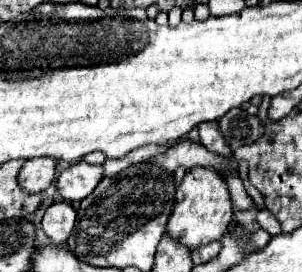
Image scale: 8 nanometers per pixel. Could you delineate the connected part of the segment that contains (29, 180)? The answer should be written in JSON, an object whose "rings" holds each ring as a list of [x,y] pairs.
{"rings":[[[38,157],[24,163],[24,169],[20,171],[20,185],[28,189],[30,193],[42,193],[46,191],[56,177],[56,159],[52,157]]]}

